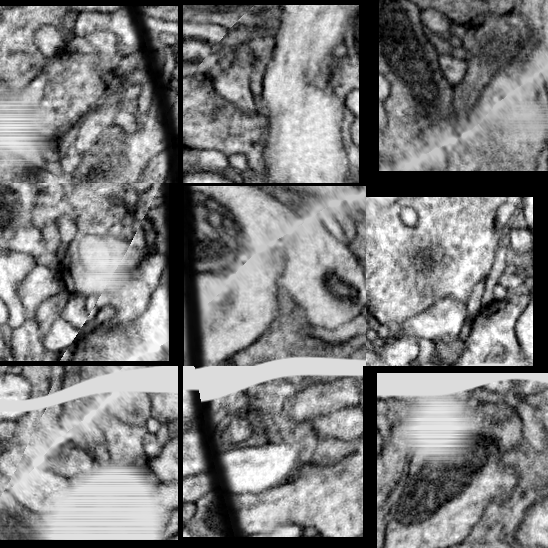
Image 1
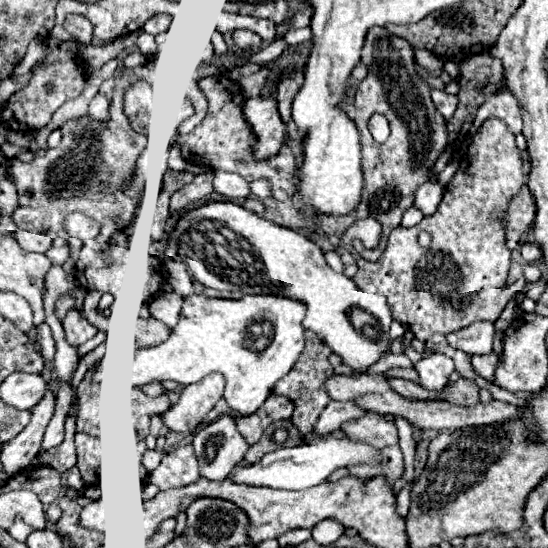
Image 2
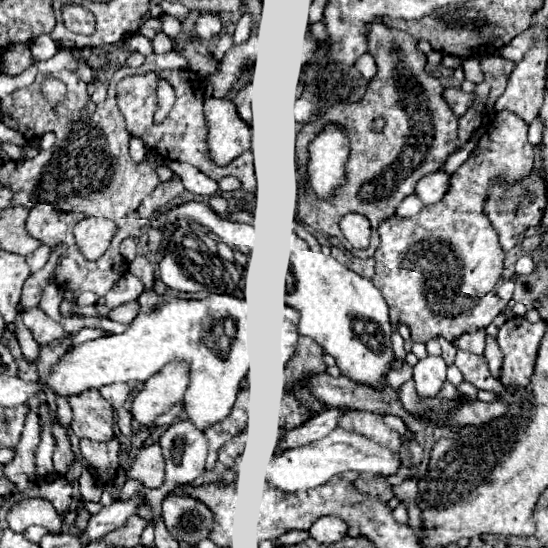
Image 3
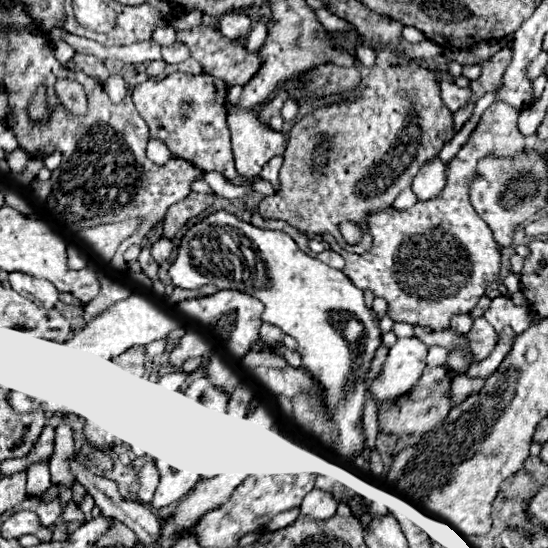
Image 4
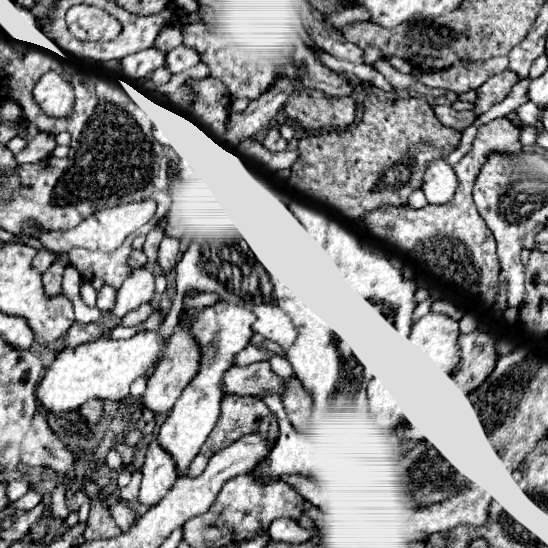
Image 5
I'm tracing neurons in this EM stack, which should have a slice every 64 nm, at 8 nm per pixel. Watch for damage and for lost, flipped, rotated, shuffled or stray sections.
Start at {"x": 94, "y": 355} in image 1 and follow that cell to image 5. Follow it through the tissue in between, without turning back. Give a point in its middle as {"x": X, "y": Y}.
{"x": 93, "y": 412}

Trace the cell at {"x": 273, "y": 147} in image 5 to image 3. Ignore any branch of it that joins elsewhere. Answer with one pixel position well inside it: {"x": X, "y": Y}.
{"x": 243, "y": 101}

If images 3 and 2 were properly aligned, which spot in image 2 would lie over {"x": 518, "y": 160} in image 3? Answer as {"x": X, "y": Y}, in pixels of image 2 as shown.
{"x": 508, "y": 162}

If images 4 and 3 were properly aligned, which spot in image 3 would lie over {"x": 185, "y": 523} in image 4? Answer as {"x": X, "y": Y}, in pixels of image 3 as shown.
{"x": 189, "y": 513}

